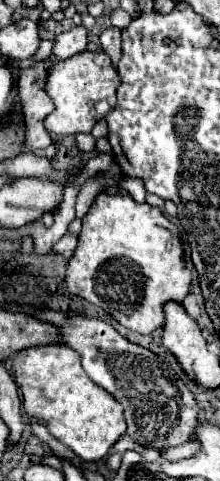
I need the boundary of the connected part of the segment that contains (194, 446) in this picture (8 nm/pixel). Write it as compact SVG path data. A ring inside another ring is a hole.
M189 441L177 447L163 447L160 454L169 461L179 461L188 459L201 449L201 444L197 441Z

